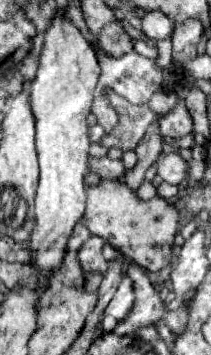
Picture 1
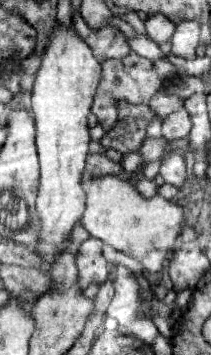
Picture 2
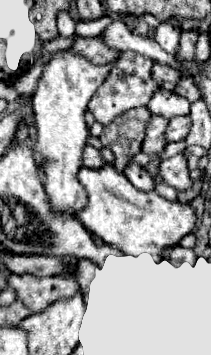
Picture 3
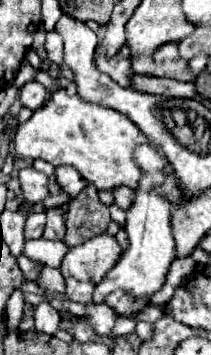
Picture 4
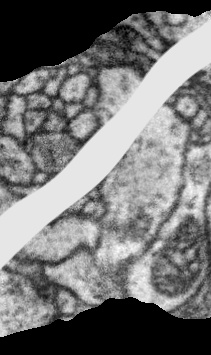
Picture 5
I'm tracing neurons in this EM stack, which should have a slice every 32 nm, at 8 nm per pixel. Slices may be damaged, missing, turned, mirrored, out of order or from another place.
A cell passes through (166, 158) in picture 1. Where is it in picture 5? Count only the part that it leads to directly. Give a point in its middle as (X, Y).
(73, 88)

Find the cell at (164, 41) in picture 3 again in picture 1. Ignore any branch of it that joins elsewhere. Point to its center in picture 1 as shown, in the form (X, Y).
(157, 26)

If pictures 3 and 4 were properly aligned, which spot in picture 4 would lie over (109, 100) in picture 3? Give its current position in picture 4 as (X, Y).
(101, 255)

